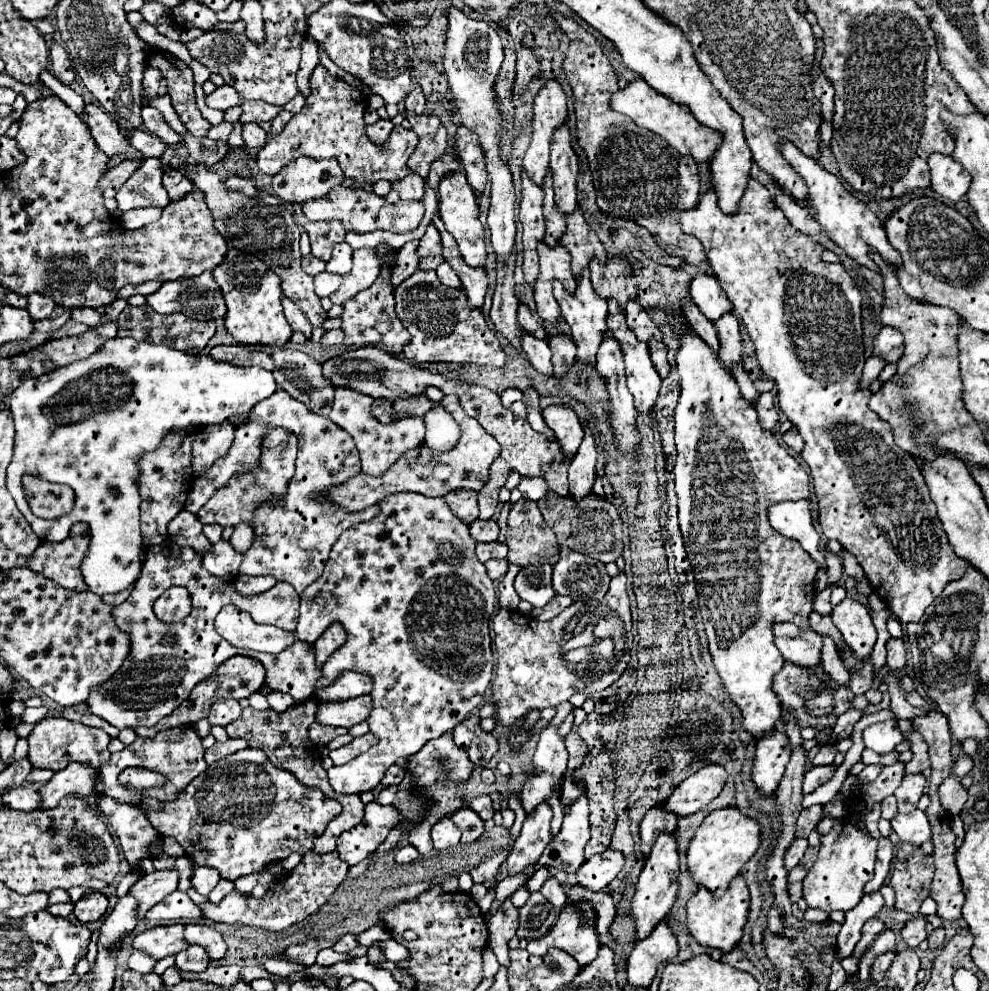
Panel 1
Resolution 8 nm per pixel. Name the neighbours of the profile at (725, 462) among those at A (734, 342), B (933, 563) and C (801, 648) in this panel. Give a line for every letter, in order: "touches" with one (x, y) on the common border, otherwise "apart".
A: touches (721, 362)
B: touches (807, 472)
C: touches (773, 635)

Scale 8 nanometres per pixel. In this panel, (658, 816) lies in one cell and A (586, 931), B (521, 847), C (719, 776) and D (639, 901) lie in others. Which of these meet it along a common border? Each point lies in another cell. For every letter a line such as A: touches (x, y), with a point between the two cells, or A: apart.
A: apart
B: apart
C: touches (669, 811)
D: touches (655, 840)

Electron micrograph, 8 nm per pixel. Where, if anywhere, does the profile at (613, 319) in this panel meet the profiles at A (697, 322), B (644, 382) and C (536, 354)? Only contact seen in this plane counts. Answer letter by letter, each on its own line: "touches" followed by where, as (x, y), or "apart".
A: apart
B: touches (630, 344)
C: apart

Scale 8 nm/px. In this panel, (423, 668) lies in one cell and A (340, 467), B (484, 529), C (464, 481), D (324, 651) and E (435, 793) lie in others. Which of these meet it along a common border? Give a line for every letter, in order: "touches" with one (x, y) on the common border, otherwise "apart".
A: touches (336, 541)
B: touches (470, 535)
C: touches (410, 491)
D: touches (330, 625)
E: touches (428, 741)

